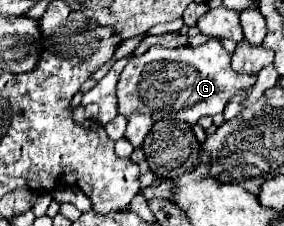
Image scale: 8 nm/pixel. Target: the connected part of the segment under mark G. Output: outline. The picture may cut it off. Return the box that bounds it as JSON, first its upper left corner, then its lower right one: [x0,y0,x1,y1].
[117,40,255,124]

